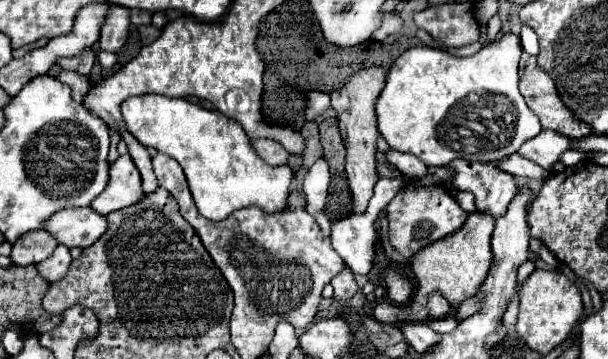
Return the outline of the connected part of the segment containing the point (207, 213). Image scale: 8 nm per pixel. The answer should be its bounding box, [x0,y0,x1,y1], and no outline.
[122,95,294,221]

